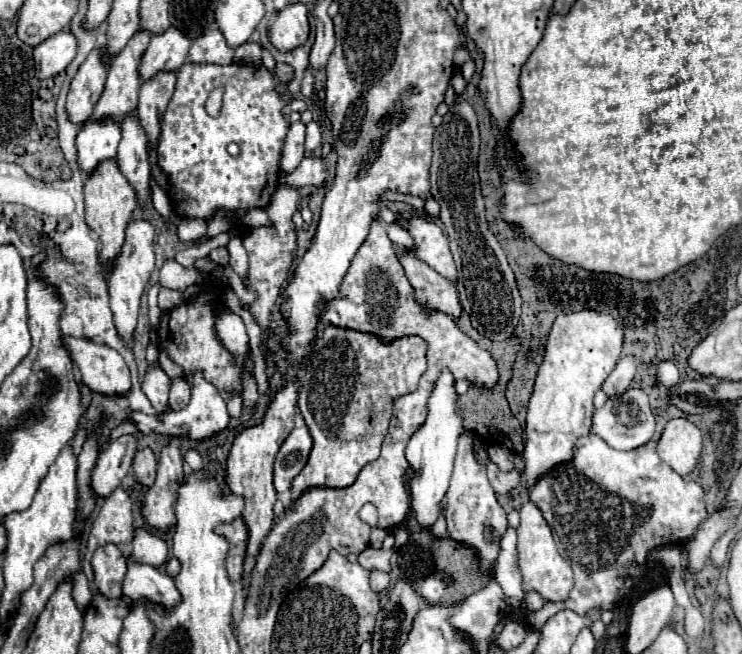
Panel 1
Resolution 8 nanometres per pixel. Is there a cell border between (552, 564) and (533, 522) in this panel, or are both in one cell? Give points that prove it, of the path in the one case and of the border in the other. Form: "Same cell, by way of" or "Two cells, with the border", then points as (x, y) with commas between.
Same cell, by way of (540, 546)

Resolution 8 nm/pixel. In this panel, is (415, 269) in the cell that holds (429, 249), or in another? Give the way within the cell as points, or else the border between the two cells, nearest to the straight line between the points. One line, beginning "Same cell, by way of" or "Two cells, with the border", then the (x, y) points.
Two cells, with the border (407, 250), (417, 260), (421, 260), (429, 268), (438, 272), (446, 281), (456, 285)

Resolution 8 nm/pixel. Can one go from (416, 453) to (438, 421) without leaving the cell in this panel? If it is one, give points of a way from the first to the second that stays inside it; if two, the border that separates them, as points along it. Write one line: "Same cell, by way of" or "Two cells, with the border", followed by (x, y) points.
Same cell, by way of (416, 448)

